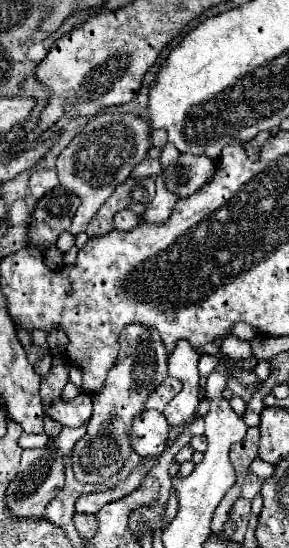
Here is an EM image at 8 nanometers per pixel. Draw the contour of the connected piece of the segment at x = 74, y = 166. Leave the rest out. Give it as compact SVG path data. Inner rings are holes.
M106 111L94 119L90 119L84 129L70 141L70 145L60 153L56 161L56 171L60 177L60 185L70 189L72 193L80 195L82 205L78 207L70 233L76 237L78 233L86 231L88 221L96 215L102 203L112 195L116 185L124 183L132 169L146 159L150 149L150 131L148 121L136 113L118 113Z

